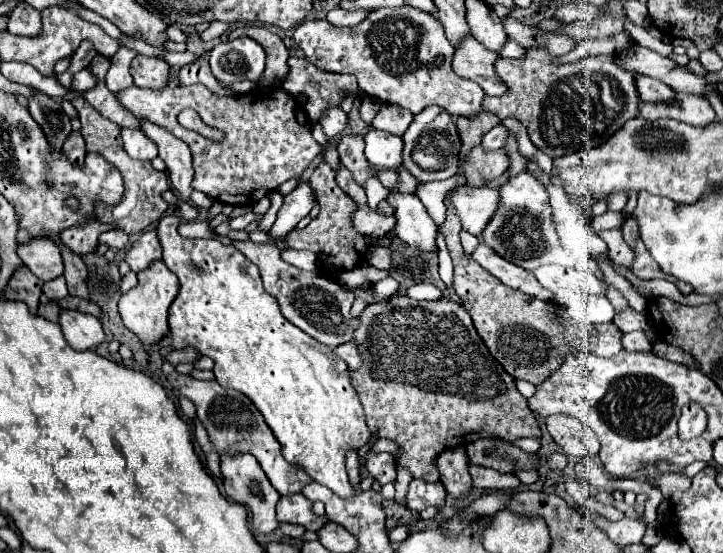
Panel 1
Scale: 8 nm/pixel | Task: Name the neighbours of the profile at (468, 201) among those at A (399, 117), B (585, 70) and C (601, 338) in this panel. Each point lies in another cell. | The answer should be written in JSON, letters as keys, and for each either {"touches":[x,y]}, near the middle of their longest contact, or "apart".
{"A":"apart","B":"apart","C":{"touches":[454,211]}}

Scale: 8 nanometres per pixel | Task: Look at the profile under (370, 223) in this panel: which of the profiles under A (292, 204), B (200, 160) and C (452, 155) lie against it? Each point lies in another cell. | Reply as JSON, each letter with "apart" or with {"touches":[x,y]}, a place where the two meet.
{"A":"apart","B":"apart","C":"apart"}

